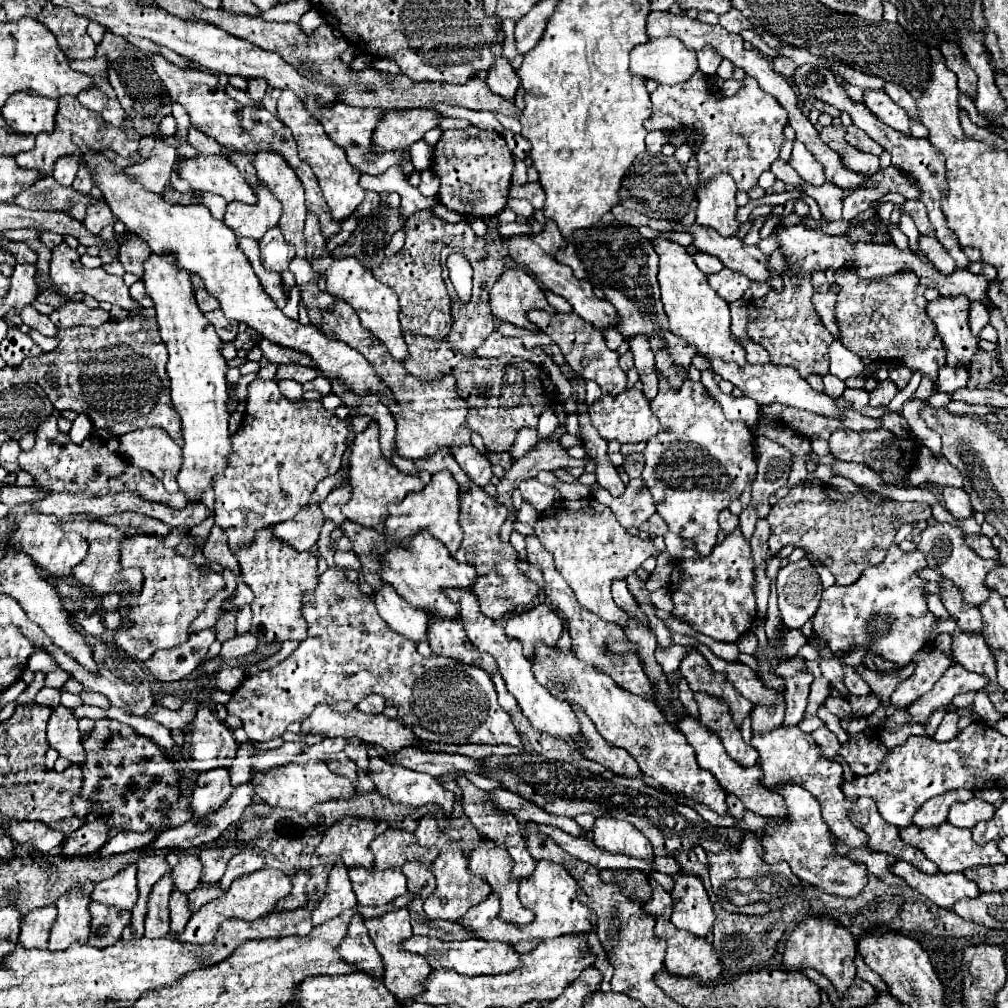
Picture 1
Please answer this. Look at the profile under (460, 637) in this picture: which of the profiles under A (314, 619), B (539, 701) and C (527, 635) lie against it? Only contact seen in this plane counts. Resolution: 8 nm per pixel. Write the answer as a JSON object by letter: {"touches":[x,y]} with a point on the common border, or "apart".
{"A":{"touches":[458,660]},"B":{"touches":[468,637]},"C":"apart"}

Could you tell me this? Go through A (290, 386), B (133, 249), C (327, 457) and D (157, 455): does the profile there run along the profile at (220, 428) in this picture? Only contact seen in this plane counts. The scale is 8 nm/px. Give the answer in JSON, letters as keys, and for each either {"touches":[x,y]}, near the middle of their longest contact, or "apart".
{"A":"apart","B":{"touches":[143,263]},"C":{"touches":[226,462]},"D":{"touches":[179,469]}}

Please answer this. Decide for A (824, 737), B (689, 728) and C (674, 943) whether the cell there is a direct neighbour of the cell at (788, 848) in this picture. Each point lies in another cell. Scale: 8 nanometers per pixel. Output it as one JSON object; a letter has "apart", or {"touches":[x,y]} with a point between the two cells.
{"A":"apart","B":{"touches":[782,799]},"C":"apart"}

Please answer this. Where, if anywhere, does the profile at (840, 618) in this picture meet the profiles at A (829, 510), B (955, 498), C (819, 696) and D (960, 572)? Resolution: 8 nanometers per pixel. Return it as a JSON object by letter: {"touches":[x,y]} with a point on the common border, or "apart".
{"A":{"touches":[866,568]},"B":"apart","C":"apart","D":{"touches":[924,556]}}

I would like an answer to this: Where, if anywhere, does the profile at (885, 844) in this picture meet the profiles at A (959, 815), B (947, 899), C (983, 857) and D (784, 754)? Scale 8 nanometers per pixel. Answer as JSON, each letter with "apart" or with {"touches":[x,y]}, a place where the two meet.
{"A":"apart","B":{"touches":[917,867]},"C":{"touches":[919,850]},"D":{"touches":[856,826]}}

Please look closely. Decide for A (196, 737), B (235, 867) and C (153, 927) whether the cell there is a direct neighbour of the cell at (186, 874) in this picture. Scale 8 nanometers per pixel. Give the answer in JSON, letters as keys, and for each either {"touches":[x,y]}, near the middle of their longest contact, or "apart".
{"A":"apart","B":"apart","C":{"touches":[171,880]}}

